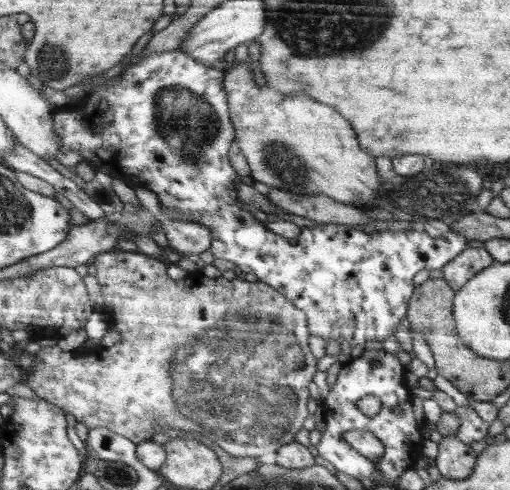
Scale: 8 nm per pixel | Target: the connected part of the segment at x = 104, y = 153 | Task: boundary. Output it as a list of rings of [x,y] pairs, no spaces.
[[[179,49],[176,51],[166,51],[162,53],[150,53],[150,55],[136,60],[134,64],[128,67],[126,72],[122,72],[116,75],[116,80],[106,82],[104,84],[98,84],[92,88],[92,91],[88,93],[80,104],[77,104],[73,108],[63,107],[58,110],[57,122],[55,122],[55,129],[57,130],[58,140],[62,142],[61,153],[70,154],[70,152],[76,152],[84,162],[88,163],[88,166],[93,171],[106,172],[112,179],[117,179],[121,182],[126,182],[132,189],[137,187],[146,188],[150,192],[156,194],[155,198],[159,201],[159,204],[166,204],[168,208],[178,208],[182,214],[190,216],[192,220],[196,220],[196,223],[210,228],[210,234],[212,234],[212,244],[209,247],[210,252],[215,258],[222,258],[222,260],[228,260],[228,262],[234,262],[238,272],[244,272],[248,274],[255,274],[260,281],[269,284],[272,288],[277,289],[278,292],[284,293],[290,301],[293,302],[299,309],[305,312],[308,317],[308,331],[316,336],[322,336],[326,342],[336,340],[338,342],[349,342],[352,346],[357,344],[365,344],[368,340],[384,341],[384,338],[388,338],[390,334],[396,332],[396,326],[398,326],[398,320],[406,314],[408,310],[408,300],[412,296],[412,278],[420,272],[420,270],[441,270],[446,267],[446,264],[452,262],[454,256],[461,254],[463,250],[468,248],[468,240],[466,236],[462,236],[461,233],[454,232],[454,230],[448,230],[444,233],[443,237],[432,238],[424,230],[408,230],[408,232],[388,232],[388,230],[382,230],[382,232],[362,232],[360,230],[354,230],[346,225],[336,223],[324,223],[317,226],[313,231],[305,229],[302,231],[300,238],[302,239],[302,246],[292,246],[288,239],[279,235],[278,233],[272,232],[262,222],[256,222],[256,218],[250,214],[250,210],[242,207],[239,204],[240,200],[237,200],[237,186],[241,183],[240,174],[232,168],[230,160],[228,159],[228,152],[230,152],[230,144],[234,142],[236,138],[236,129],[232,128],[230,124],[230,117],[232,114],[228,114],[228,93],[225,91],[224,85],[225,74],[222,70],[216,70],[215,66],[209,66],[202,64],[195,57],[184,53]]]

